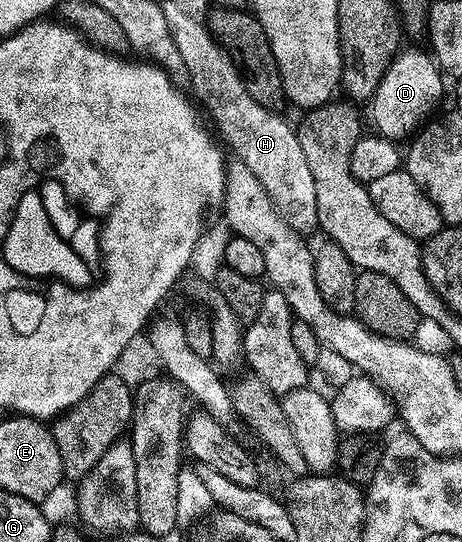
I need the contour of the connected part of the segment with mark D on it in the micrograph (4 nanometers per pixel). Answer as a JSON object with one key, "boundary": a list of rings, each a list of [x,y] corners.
{"boundary":[[[401,51],[385,72],[370,102],[377,133],[398,142],[419,131],[440,104],[444,92],[442,80],[444,76],[437,61],[427,51]]]}

